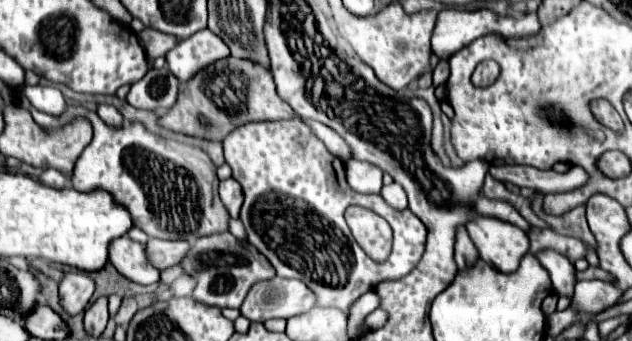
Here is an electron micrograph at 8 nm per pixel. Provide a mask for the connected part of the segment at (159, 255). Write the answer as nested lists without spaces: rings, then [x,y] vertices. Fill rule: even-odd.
[[[150,239],[146,243],[146,251],[148,251],[148,259],[154,267],[158,267],[160,271],[164,271],[166,267],[172,267],[176,263],[182,261],[182,257],[186,257],[186,253],[190,251],[190,243],[188,241],[162,241],[162,239]]]

